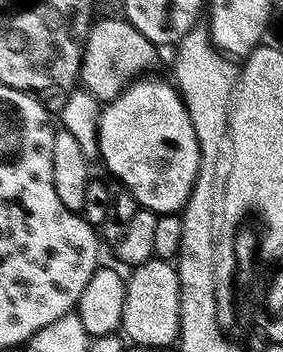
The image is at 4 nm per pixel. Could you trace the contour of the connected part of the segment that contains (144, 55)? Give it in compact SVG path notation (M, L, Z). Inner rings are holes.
M123 16L93 20L84 41L79 84L100 103L107 103L127 89L133 81L145 76L156 65L157 42L146 39Z

